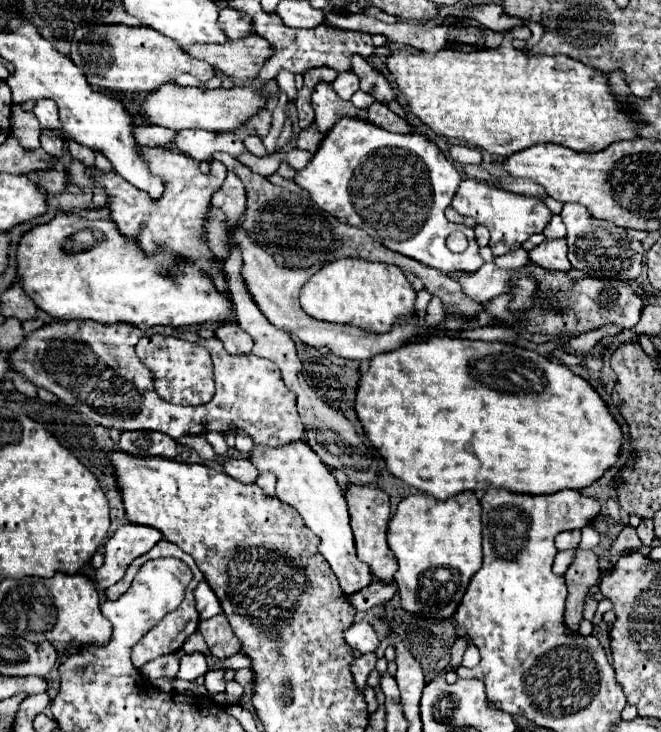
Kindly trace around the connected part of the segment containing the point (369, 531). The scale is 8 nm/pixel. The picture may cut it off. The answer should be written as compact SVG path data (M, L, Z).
M351 484L345 490L347 490L347 504L349 504L351 528L353 528L353 536L355 536L357 558L371 568L373 580L383 582L383 584L391 584L393 574L397 572L397 560L387 544L389 496L375 486L361 486L361 484Z

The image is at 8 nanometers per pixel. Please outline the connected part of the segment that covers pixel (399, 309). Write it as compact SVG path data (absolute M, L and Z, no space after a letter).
M339 258L325 264L301 288L301 308L315 320L355 324L367 332L387 332L401 316L415 312L415 290L401 268L361 258Z

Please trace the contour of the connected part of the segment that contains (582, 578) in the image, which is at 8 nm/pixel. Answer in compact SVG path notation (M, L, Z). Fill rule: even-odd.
M579 550L565 576L567 576L567 586L569 586L565 620L571 630L577 630L579 622L583 620L585 594L601 578L597 554L593 550Z

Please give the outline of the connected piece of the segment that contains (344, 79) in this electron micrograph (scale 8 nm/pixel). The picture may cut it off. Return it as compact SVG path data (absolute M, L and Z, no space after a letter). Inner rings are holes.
M339 72L337 78L335 78L335 84L333 84L335 92L339 96L343 96L345 100L349 100L357 90L359 90L359 80L355 74L349 74L349 72Z

